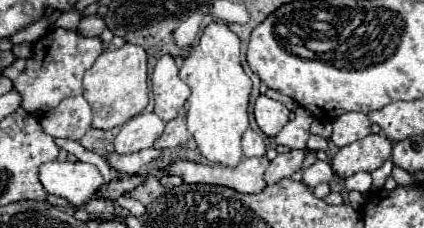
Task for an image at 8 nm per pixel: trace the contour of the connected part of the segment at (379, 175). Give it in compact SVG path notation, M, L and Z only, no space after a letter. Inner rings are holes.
M387 160L381 168L377 168L377 170L371 174L371 176L373 176L373 190L383 188L383 184L385 184L387 176L391 174L391 168L393 168L393 162L391 162L391 160Z

